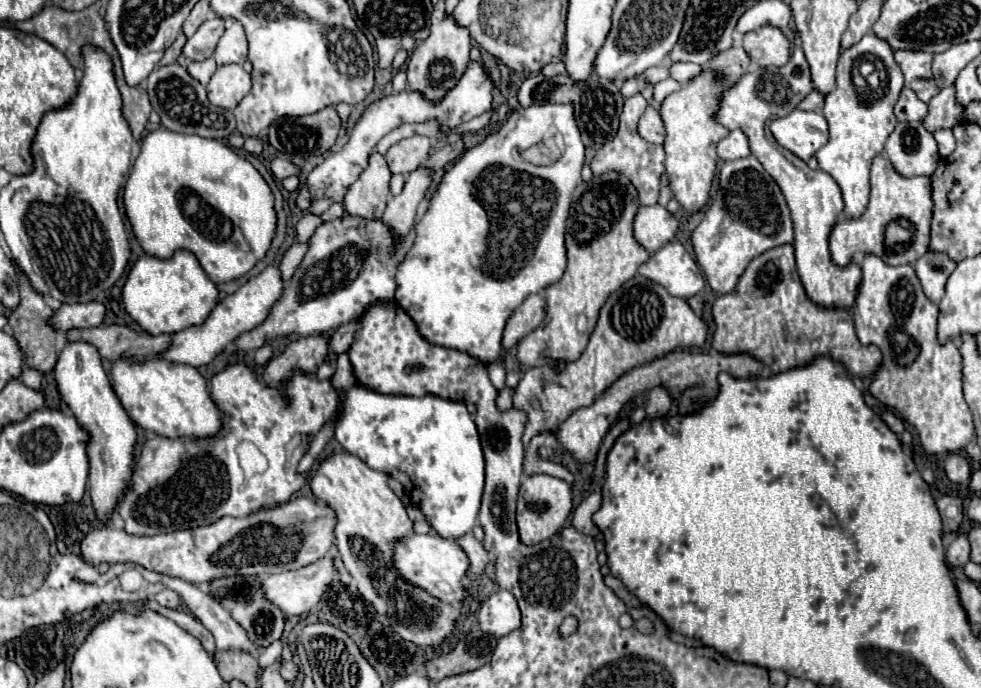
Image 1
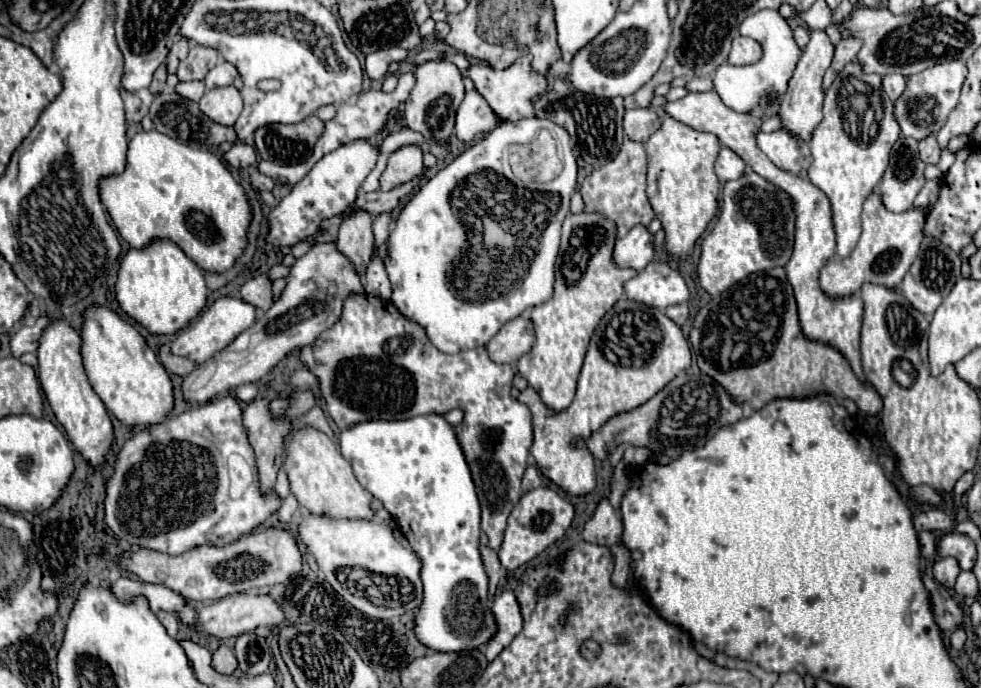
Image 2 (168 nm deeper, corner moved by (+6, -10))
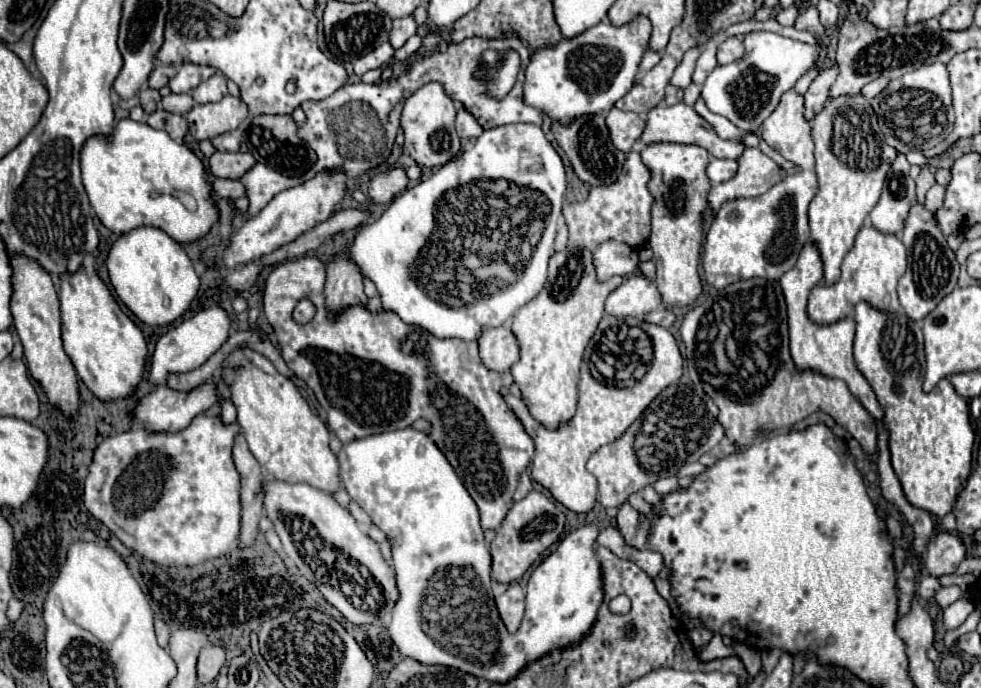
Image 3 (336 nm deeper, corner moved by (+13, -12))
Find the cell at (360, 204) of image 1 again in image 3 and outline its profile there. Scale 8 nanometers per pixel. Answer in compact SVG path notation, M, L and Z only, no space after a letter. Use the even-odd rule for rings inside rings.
M333 255L329 259L325 297L327 297L327 307L331 311L339 311L347 305L367 303L367 295L363 293L361 271L351 257Z

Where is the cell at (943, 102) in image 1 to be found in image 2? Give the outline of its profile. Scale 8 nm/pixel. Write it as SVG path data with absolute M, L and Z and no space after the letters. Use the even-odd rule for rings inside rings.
M934 135L926 137L924 141L920 141L920 159L926 165L936 165L940 161L940 147L938 147Z

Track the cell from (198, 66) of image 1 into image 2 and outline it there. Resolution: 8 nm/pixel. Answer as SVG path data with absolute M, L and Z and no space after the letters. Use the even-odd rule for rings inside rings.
M204 81L179 82L176 85L176 93L180 93L182 97L186 97L186 99L190 99L190 101L199 102L205 93Z

